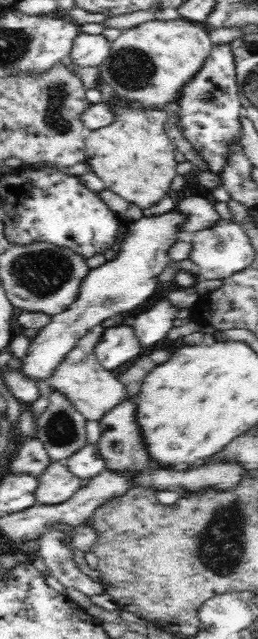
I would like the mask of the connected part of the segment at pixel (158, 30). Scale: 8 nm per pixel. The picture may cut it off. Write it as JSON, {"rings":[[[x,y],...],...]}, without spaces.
{"rings":[[[184,18],[174,20],[152,20],[143,22],[140,26],[125,29],[116,40],[111,42],[111,54],[98,68],[100,81],[110,84],[115,92],[116,100],[138,100],[145,106],[164,108],[182,98],[183,88],[204,66],[212,50],[210,28]]]}

